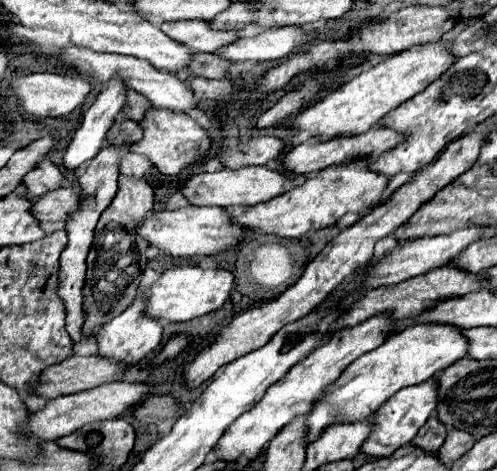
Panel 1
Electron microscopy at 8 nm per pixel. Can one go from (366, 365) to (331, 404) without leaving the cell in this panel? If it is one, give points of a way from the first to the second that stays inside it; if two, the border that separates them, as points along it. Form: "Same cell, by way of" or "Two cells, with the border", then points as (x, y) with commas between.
Same cell, by way of (358, 386)

